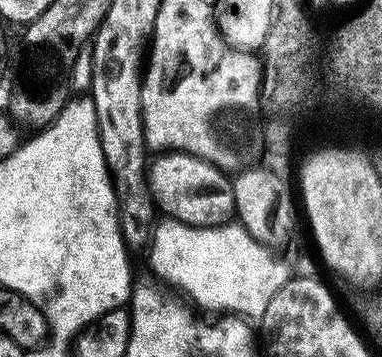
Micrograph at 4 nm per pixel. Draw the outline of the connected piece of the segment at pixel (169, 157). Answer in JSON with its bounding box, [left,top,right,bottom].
[148,152,235,228]

